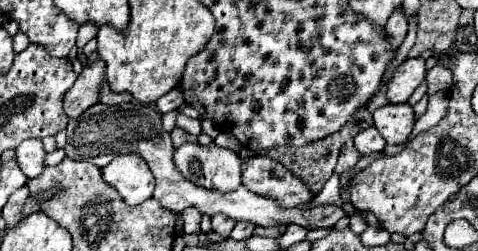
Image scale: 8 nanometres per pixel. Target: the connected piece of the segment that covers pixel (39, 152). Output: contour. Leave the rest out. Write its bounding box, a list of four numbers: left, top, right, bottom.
[16,139,46,179]

